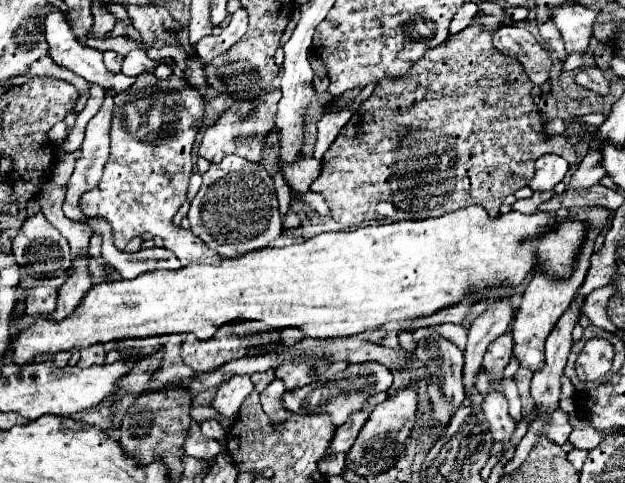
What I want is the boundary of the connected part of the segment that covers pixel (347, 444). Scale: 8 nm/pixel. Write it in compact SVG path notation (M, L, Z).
M363 409L361 413L353 413L345 425L341 425L329 445L327 453L339 453L339 451L349 451L353 447L353 441L357 439L357 433L361 431L361 425L365 425L369 417L369 411Z

